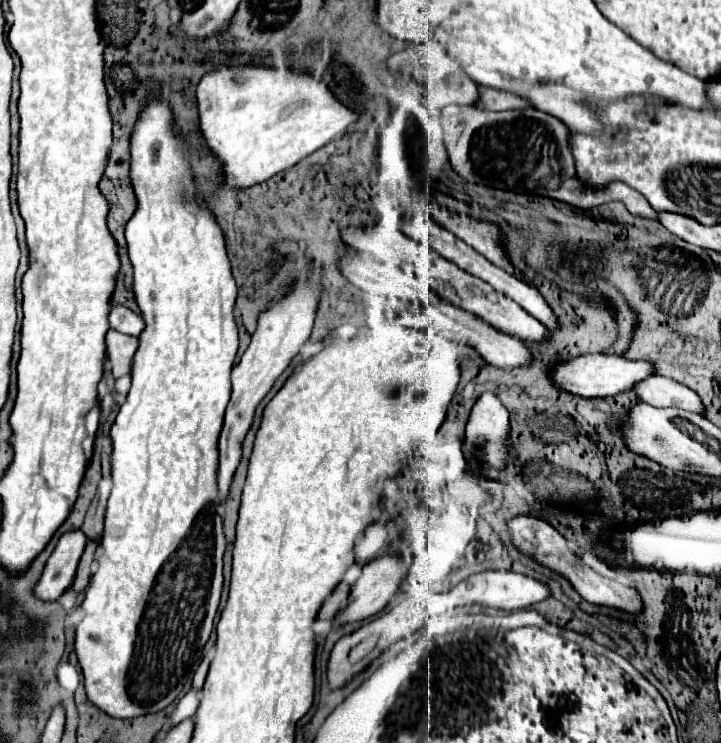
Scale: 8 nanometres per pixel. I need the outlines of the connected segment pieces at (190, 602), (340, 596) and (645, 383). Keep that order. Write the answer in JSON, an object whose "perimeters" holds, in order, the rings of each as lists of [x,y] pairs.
{"perimeters":[[[[152,99],[148,107],[144,107],[144,113],[140,115],[140,121],[136,123],[134,135],[130,139],[130,153],[132,153],[132,167],[130,177],[132,185],[136,189],[138,197],[138,209],[134,217],[126,225],[126,241],[128,241],[128,253],[130,261],[136,271],[136,303],[144,315],[146,329],[140,335],[140,349],[134,355],[132,361],[132,387],[126,397],[126,403],[120,407],[120,413],[112,425],[110,437],[114,443],[112,451],[112,493],[106,507],[106,523],[104,523],[104,553],[98,559],[98,567],[94,575],[90,577],[90,585],[86,591],[86,597],[80,605],[84,611],[82,621],[76,625],[76,657],[84,673],[84,687],[86,697],[92,705],[96,705],[100,711],[108,713],[116,719],[132,719],[148,713],[158,713],[166,709],[180,693],[182,689],[192,681],[200,661],[202,661],[202,649],[214,629],[214,617],[220,605],[220,591],[222,591],[222,553],[226,547],[224,539],[224,527],[220,517],[220,499],[218,499],[218,485],[216,485],[216,471],[218,471],[218,435],[222,429],[224,411],[230,399],[230,369],[234,365],[236,349],[238,349],[238,329],[234,323],[234,301],[236,301],[236,283],[230,271],[230,261],[226,255],[226,243],[224,235],[214,221],[212,213],[198,203],[190,201],[190,191],[194,189],[192,179],[188,177],[188,159],[186,159],[186,147],[184,141],[180,141],[178,135],[174,135],[174,123],[172,123],[172,111],[166,105],[166,99]]],[[[340,581],[340,585],[336,585],[332,595],[328,595],[328,599],[322,603],[318,611],[318,619],[332,619],[334,615],[338,615],[338,611],[348,599],[348,593],[350,593],[350,585],[346,581]]],[[[648,375],[648,379],[642,379],[640,383],[636,383],[632,391],[638,395],[638,399],[644,399],[646,403],[656,407],[678,407],[692,413],[704,411],[700,397],[692,389],[684,387],[682,383],[670,377]]]]}

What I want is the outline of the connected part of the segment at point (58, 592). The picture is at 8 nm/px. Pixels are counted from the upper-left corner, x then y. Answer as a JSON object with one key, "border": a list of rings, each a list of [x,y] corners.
{"border":[[[82,531],[64,533],[50,555],[44,573],[36,585],[36,597],[42,601],[56,601],[66,593],[74,581],[78,561],[86,547],[86,535]]]}

